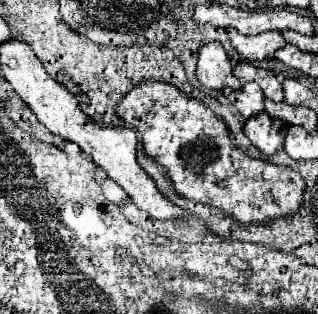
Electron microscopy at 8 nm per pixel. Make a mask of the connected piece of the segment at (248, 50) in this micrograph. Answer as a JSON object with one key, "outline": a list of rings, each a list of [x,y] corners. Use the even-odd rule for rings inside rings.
{"outline":[[[227,29],[231,37],[231,45],[235,51],[249,59],[249,61],[261,61],[261,59],[273,59],[273,53],[287,45],[281,31],[271,33],[259,33],[259,35],[241,35],[237,29]]]}

